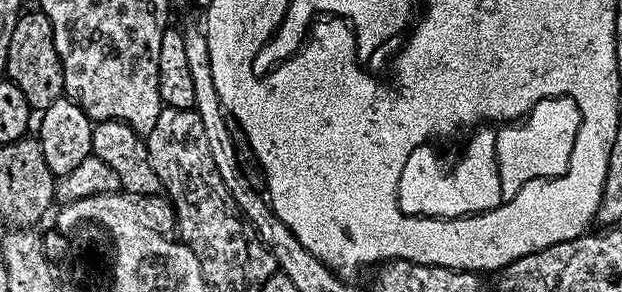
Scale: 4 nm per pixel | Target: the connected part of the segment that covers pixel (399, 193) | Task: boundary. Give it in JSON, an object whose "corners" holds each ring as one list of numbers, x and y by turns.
{"corners":[[480,126,472,134,468,145,461,150,460,157,453,164,444,164,431,143,410,150,410,158,406,158,406,166,402,166,402,178,398,178,396,191,396,204,403,216,459,220,473,214,487,214,501,204,501,183,495,158,496,133,491,127]]}

